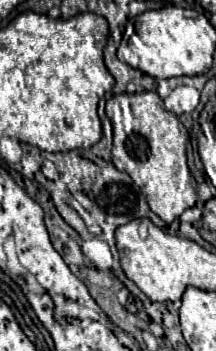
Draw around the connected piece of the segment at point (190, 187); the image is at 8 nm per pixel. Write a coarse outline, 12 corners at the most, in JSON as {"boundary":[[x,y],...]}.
{"boundary":[[154,91],[108,101],[112,163],[172,223],[196,203],[188,131]]}

